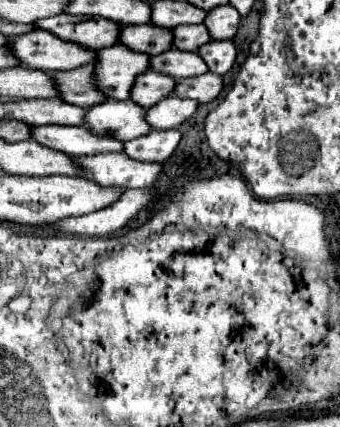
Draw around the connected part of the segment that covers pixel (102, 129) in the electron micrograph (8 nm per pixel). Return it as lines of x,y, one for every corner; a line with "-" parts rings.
106,101
88,109
86,121
94,133
114,135
120,141
130,141
150,133
150,125
146,125
146,109
134,105
134,101

